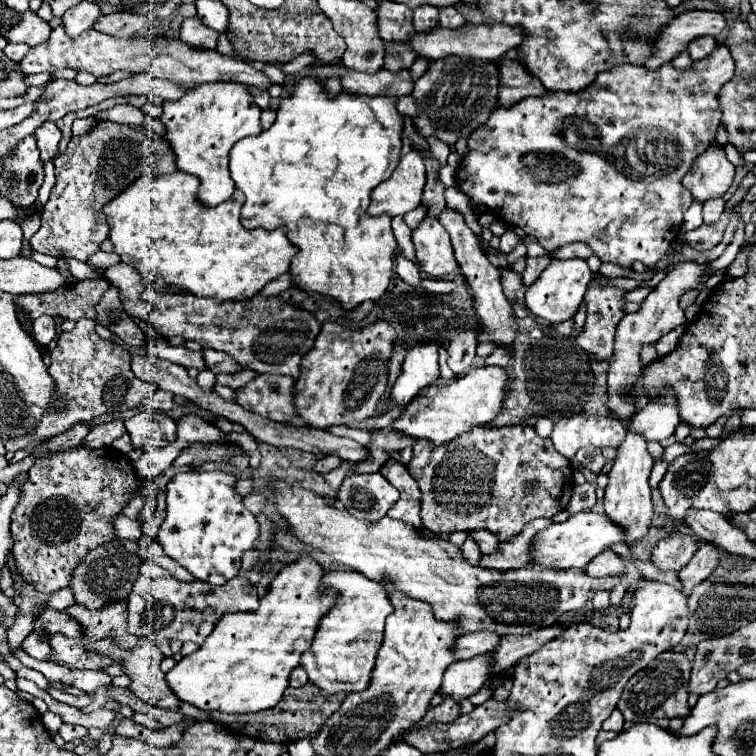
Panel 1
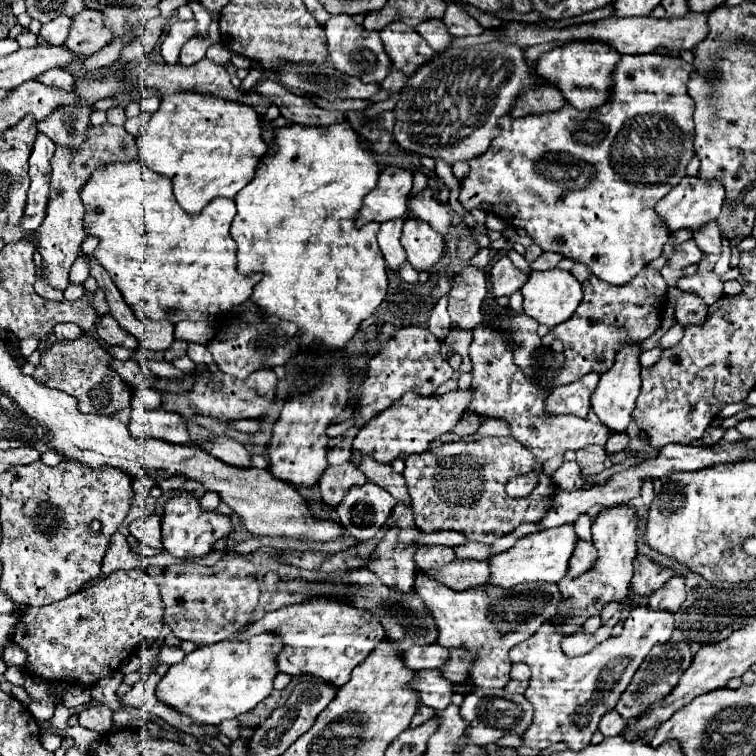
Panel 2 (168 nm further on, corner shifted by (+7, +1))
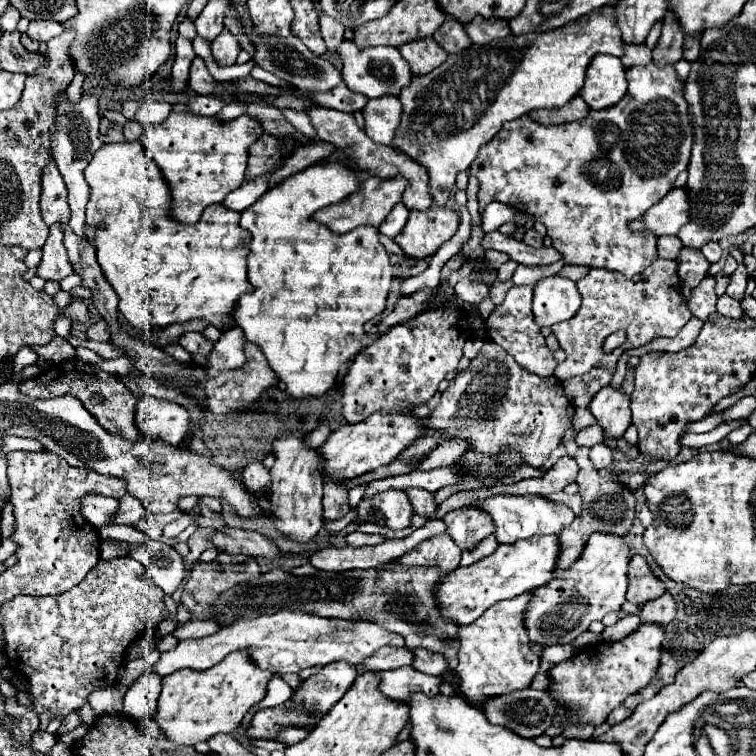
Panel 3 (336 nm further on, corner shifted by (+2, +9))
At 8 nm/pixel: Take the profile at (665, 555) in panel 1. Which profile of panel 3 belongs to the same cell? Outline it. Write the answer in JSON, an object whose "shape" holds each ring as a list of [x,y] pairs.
{"shape":[[[635,554],[629,562],[629,588],[627,588],[627,602],[643,606],[649,600],[659,598],[665,594],[665,584],[653,576],[647,560]]]}

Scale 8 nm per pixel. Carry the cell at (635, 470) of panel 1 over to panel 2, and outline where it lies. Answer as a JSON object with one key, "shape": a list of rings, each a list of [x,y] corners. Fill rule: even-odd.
{"shape":[[[618,504],[604,508],[594,524],[592,524],[592,540],[598,550],[598,562],[592,570],[588,570],[584,576],[570,578],[558,582],[558,588],[562,596],[566,596],[566,602],[560,606],[560,612],[556,612],[554,618],[550,618],[556,624],[562,624],[564,634],[574,634],[582,628],[582,624],[594,616],[600,614],[602,606],[586,606],[586,604],[606,604],[606,602],[622,602],[628,596],[628,586],[632,580],[632,560],[638,554],[638,514],[634,506]],[[582,604],[582,606],[580,606]]]}

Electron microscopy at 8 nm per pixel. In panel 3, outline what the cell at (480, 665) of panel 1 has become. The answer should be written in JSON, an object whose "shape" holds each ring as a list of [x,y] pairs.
{"shape":[[[411,666],[395,668],[389,672],[381,672],[381,684],[379,690],[389,696],[391,700],[405,702],[405,696],[411,696],[413,692],[423,692],[427,696],[439,694],[441,678],[437,676],[425,676],[423,672],[417,672]]]}

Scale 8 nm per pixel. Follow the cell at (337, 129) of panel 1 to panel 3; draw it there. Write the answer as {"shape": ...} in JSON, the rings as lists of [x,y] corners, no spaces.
{"shape":[[[343,164],[311,166],[293,174],[273,190],[267,190],[253,208],[241,212],[241,228],[251,234],[251,242],[247,244],[247,280],[255,290],[239,298],[233,318],[245,332],[245,338],[257,344],[265,354],[283,390],[293,398],[323,396],[335,384],[341,366],[361,352],[363,326],[385,310],[385,300],[393,282],[393,266],[379,242],[379,232],[375,228],[355,228],[345,236],[337,236],[323,224],[311,220],[317,210],[339,204],[345,196],[353,194],[357,184],[355,174]]]}

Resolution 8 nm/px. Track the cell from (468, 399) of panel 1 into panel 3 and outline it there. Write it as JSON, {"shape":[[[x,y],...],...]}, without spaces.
{"shape":[[[377,412],[367,422],[345,424],[337,428],[317,450],[323,458],[323,476],[331,480],[347,480],[393,462],[411,442],[415,442],[423,434],[421,428],[417,428],[417,424],[419,418],[411,412],[397,412],[389,416]]]}

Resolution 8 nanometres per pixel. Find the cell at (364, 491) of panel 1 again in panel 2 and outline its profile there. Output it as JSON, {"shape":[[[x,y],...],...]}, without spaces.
{"shape":[[[374,482],[352,486],[336,512],[344,528],[358,540],[370,540],[386,524],[396,500]]]}

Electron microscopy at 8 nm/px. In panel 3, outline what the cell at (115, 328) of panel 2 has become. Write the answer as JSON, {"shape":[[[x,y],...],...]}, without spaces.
{"shape":[[[99,320],[95,324],[89,326],[89,330],[85,332],[85,336],[89,340],[97,340],[97,342],[107,342],[109,340],[109,334],[105,334],[105,320]]]}

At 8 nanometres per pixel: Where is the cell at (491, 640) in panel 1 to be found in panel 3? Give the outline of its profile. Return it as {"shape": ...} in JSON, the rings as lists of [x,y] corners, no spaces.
{"shape":[[[383,646],[373,656],[363,660],[361,670],[365,670],[365,672],[383,672],[383,670],[409,666],[409,664],[411,664],[411,650],[409,648]]]}

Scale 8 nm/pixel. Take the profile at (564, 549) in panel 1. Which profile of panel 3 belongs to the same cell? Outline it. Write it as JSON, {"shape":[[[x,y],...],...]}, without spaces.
{"shape":[[[533,536],[529,540],[519,540],[517,544],[501,544],[491,556],[467,566],[457,568],[441,578],[437,584],[435,600],[441,616],[457,626],[475,622],[487,608],[501,600],[515,598],[533,588],[545,586],[553,578],[557,564],[557,536]]]}

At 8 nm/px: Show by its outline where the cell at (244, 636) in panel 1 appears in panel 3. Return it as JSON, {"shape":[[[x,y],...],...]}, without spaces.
{"shape":[[[233,652],[205,672],[175,672],[173,676],[165,676],[161,682],[163,688],[153,720],[157,722],[161,734],[177,746],[193,746],[221,732],[231,734],[251,706],[265,698],[271,676],[271,672],[257,668],[245,652]]]}

